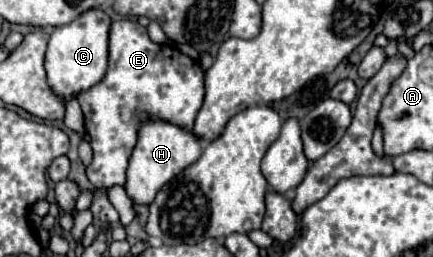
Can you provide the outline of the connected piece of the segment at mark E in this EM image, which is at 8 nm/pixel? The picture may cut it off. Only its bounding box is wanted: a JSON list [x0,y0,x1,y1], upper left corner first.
[77,19,203,189]

